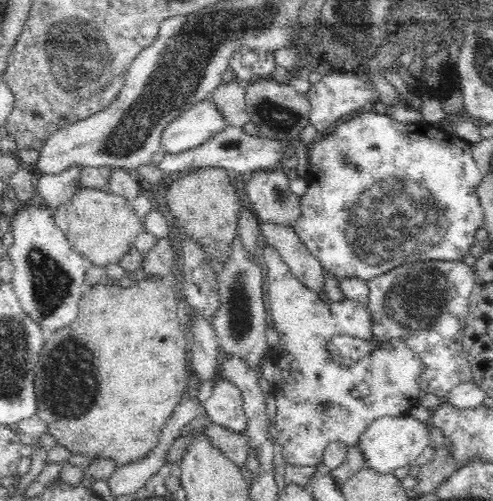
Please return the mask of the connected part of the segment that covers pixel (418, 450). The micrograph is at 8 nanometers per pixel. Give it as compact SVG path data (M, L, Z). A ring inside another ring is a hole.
M388 416L374 420L360 435L359 447L365 458L365 466L380 474L395 474L403 467L409 467L418 460L424 449L429 446L429 423L420 422L410 416Z

